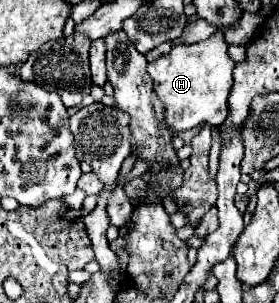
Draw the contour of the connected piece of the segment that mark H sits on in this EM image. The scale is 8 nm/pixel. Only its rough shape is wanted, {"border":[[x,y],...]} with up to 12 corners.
{"border":[[221,32],[149,62],[175,132],[227,118]]}

